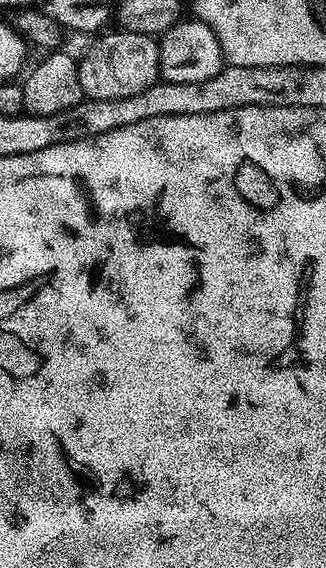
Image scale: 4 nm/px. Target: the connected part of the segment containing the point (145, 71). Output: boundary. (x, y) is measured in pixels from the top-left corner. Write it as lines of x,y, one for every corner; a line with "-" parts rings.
119,28
113,31
113,34
101,33
95,39
97,42
78,58
78,84
84,98
93,102
138,96
138,92
146,92
146,88
153,86
160,78
159,41
151,34
139,34

